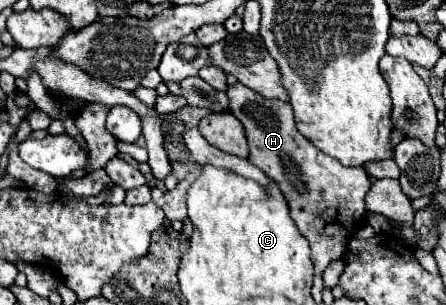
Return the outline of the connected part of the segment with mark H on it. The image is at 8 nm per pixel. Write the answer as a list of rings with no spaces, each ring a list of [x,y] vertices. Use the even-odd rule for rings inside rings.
[[[237,83],[227,89],[229,111],[243,123],[247,141],[249,141],[249,161],[257,165],[263,173],[275,179],[289,203],[291,217],[297,223],[299,231],[311,243],[311,261],[315,275],[323,275],[329,263],[343,259],[347,241],[365,219],[365,195],[371,189],[371,179],[363,167],[343,167],[339,161],[311,145],[303,137],[293,121],[293,109],[289,103],[279,99],[265,99],[253,89]],[[273,117],[273,119],[267,119]],[[291,161],[301,171],[301,181],[305,191],[297,191],[287,177],[287,163]],[[369,185],[369,187],[367,187]]]

